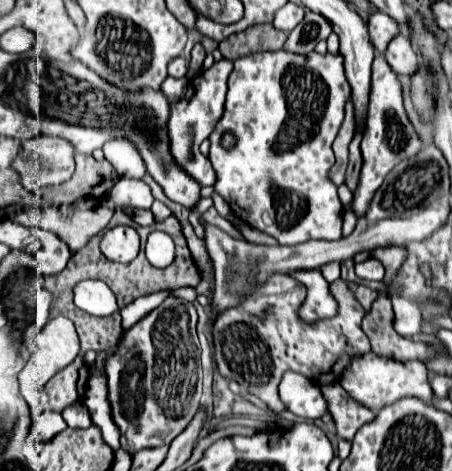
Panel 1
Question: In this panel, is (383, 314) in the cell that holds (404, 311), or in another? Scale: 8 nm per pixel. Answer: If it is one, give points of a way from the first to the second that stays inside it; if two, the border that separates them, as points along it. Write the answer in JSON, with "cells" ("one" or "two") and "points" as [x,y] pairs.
{"cells":"two","points":[[390,295],[393,305],[393,324],[395,330],[397,330],[397,332],[402,337],[409,338]]}

